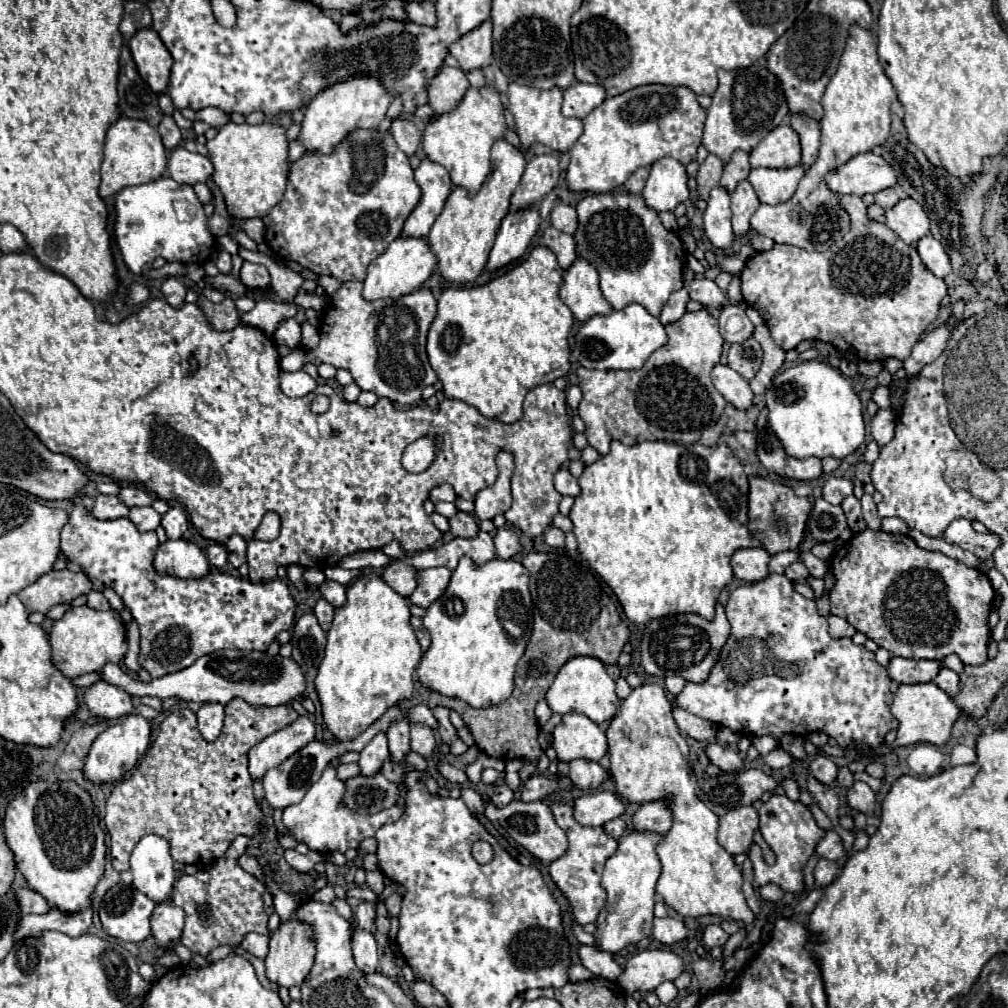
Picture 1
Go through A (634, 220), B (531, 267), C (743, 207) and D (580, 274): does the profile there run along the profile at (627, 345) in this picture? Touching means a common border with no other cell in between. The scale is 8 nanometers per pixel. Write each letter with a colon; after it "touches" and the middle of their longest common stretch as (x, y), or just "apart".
A: touches (638, 304)
B: touches (569, 347)
C: apart
D: touches (594, 315)

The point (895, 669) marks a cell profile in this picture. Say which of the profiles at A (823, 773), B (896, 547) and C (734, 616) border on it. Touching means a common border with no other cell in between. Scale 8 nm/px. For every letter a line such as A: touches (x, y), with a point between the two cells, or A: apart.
A: apart
B: touches (916, 659)
C: touches (888, 673)

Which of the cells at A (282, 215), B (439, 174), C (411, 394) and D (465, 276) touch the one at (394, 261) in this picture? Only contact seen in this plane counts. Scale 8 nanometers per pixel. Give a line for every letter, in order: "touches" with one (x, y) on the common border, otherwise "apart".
A: touches (377, 256)
B: touches (413, 237)
C: touches (386, 297)
D: touches (432, 254)

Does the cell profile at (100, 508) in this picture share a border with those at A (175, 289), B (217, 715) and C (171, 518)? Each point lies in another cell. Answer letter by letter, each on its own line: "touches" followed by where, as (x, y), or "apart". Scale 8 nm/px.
A: apart
B: apart
C: apart

